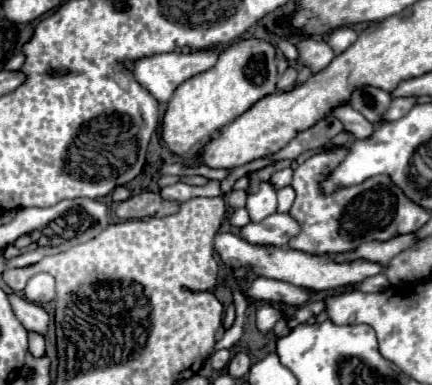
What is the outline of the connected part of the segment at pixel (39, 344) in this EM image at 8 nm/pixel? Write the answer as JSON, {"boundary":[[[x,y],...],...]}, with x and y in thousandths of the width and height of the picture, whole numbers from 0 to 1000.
{"boundary":[[[67,862],[67,914],[90,925],[90,919],[104,919],[104,883],[95,868],[86,862]]]}

